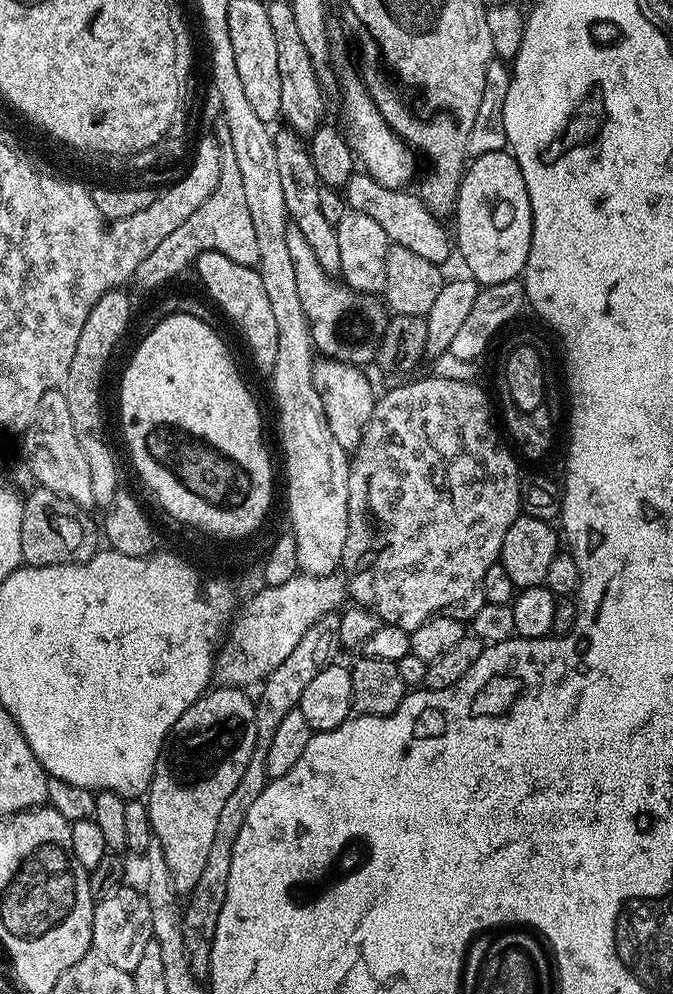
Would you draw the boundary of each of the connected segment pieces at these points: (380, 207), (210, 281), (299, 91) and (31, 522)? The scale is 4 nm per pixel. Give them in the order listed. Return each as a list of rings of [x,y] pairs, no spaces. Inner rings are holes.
[[[363,170],[353,171],[352,176],[345,182],[342,189],[345,205],[351,211],[358,214],[370,214],[382,230],[386,230],[389,241],[398,246],[406,246],[406,250],[414,250],[421,258],[426,258],[426,262],[447,265],[448,255],[453,255],[454,244],[444,233],[444,226],[437,220],[436,216],[430,214],[430,210],[420,201],[419,195],[411,191],[399,188],[387,188],[377,182],[373,176],[369,176]]]
[[[217,252],[202,253],[195,265],[201,275],[203,290],[212,295],[213,302],[236,323],[237,330],[244,335],[244,340],[252,351],[253,362],[264,370],[270,370],[274,367],[274,360],[278,358],[278,329],[259,271],[256,268],[238,266],[238,262],[230,262],[226,254]]]
[[[291,3],[268,4],[270,26],[274,29],[274,43],[278,49],[278,82],[282,82],[282,106],[280,115],[283,123],[302,138],[311,138],[321,124],[325,123],[324,96],[320,79],[312,65],[310,54],[302,37],[298,35],[298,25],[294,23],[294,10]]]
[[[36,486],[26,496],[22,510],[22,558],[24,564],[41,568],[55,564],[85,564],[96,555],[98,528],[87,520],[87,515],[78,514],[76,505],[63,500],[58,494]]]

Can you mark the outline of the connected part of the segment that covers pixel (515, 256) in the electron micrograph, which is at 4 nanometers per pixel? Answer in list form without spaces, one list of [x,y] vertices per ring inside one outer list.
[[[503,150],[482,154],[465,167],[456,199],[455,220],[454,244],[458,249],[458,256],[460,252],[465,266],[472,271],[469,272],[471,279],[475,280],[478,285],[487,286],[510,282],[523,273],[532,241],[532,207],[530,194],[526,190],[526,178],[522,178],[522,170],[511,152]]]

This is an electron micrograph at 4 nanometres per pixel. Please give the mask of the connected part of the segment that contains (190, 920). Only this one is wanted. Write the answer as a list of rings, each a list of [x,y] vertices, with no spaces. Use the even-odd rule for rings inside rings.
[[[333,614],[324,616],[319,622],[302,636],[302,642],[294,646],[290,658],[278,670],[268,675],[263,681],[264,693],[255,697],[256,705],[256,745],[254,754],[246,766],[246,774],[242,774],[238,786],[234,786],[234,794],[222,806],[222,815],[218,818],[218,827],[214,829],[214,842],[210,846],[210,854],[206,858],[206,867],[198,878],[198,886],[187,897],[182,908],[182,942],[186,946],[186,958],[190,962],[192,975],[204,978],[208,975],[210,954],[214,934],[218,930],[218,914],[222,914],[222,902],[226,902],[226,882],[230,882],[230,858],[234,858],[234,842],[238,838],[238,830],[242,830],[242,822],[246,822],[246,814],[250,814],[250,806],[258,799],[258,794],[269,782],[266,770],[266,753],[270,750],[270,741],[274,738],[274,730],[286,718],[286,714],[297,711],[302,690],[314,679],[326,665],[337,659],[336,651],[341,651],[339,640],[340,616]]]

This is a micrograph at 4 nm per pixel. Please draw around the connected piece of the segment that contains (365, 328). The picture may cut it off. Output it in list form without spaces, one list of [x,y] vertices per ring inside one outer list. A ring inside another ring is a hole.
[[[290,226],[286,230],[286,247],[290,250],[290,259],[298,286],[298,299],[301,300],[302,310],[308,319],[308,329],[312,335],[315,351],[321,357],[337,360],[343,364],[371,365],[375,361],[380,339],[390,319],[385,305],[372,294],[361,295],[360,304],[356,304],[357,293],[347,284],[337,282],[328,276],[326,270],[318,266],[318,258],[314,258],[310,245],[306,242],[306,238],[302,238],[297,228]]]

